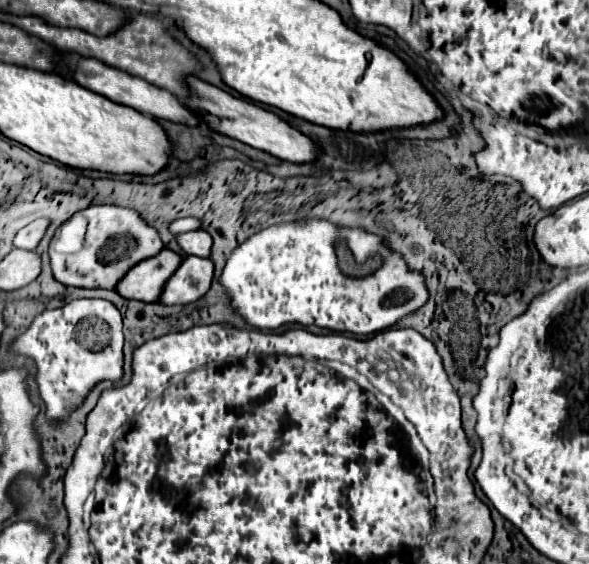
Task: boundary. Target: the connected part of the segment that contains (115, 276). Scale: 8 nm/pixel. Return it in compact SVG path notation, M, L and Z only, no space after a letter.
M91 206L85 210L79 210L79 214L73 214L67 224L63 224L49 246L51 256L51 268L53 276L65 284L65 286L77 286L77 288L105 288L115 290L117 284L125 278L125 274L131 270L131 266L139 264L141 260L153 258L163 250L163 242L159 238L159 232L149 226L135 210L121 208L121 206Z

